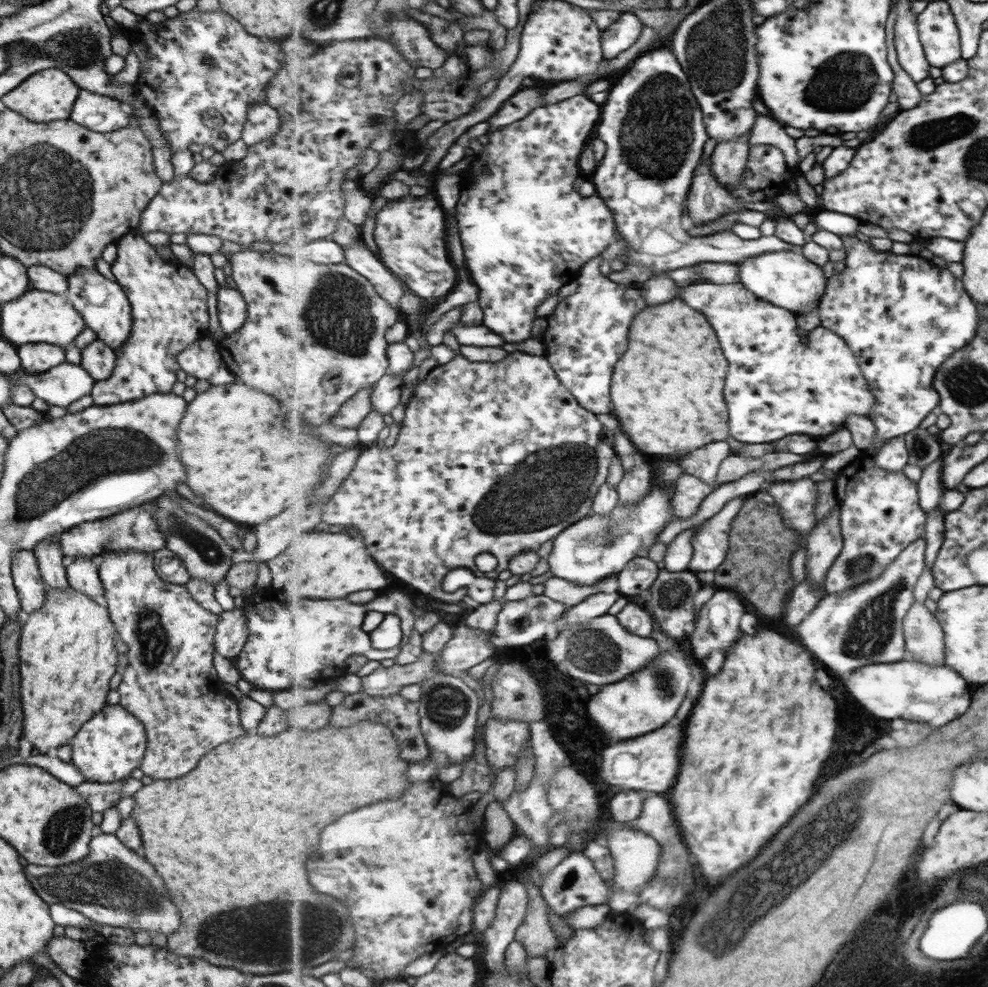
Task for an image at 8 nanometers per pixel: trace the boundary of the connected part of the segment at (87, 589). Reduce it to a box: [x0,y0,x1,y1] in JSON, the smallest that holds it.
[64,556,103,599]

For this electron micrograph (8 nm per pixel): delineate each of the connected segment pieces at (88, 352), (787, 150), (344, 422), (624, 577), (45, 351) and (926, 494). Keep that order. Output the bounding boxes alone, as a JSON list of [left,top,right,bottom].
[[79,339,114,381],[749,114,799,168],[332,386,374,430],[619,557,659,600],[17,343,65,374],[917,457,947,513]]

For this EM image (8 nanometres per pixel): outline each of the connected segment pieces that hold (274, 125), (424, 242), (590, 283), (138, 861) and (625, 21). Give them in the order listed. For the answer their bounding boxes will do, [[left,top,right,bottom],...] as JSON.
[[240,102,280,146],[374,196,457,305],[540,255,647,414],[23,833,179,937],[602,11,644,59]]

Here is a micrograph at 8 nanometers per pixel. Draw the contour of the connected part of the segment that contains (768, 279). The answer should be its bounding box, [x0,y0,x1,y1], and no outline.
[736,251,829,315]

